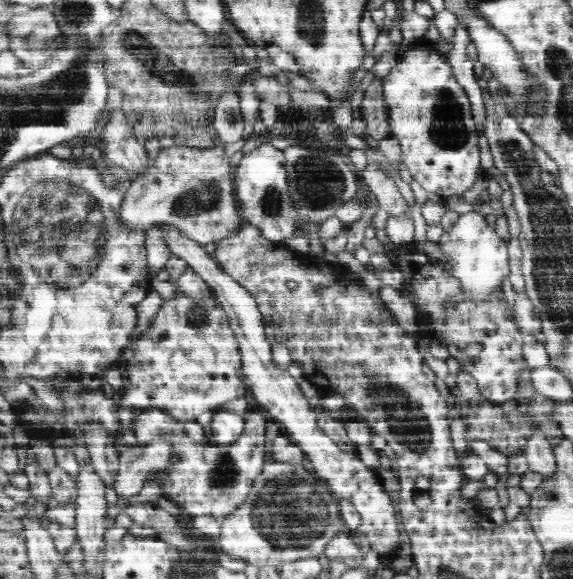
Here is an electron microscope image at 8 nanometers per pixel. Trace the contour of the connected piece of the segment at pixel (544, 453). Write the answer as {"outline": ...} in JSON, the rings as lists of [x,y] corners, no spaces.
{"outline":[[[536,432],[528,442],[528,448],[525,448],[525,458],[529,470],[542,474],[544,481],[555,477],[557,471],[557,462],[555,452],[548,441],[544,439],[542,433]]]}

